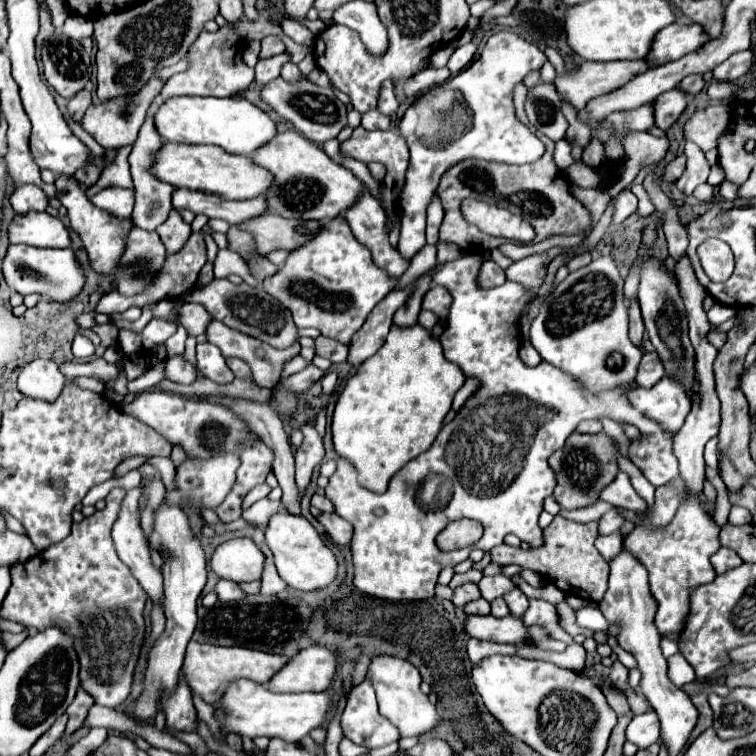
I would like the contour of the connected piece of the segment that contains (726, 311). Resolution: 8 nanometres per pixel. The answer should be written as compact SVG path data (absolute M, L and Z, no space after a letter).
M715 303L715 305L707 311L707 317L709 317L709 321L711 321L713 325L721 325L721 323L727 321L729 317L733 317L735 313L737 313L735 307L727 307L727 305L719 305L719 303Z

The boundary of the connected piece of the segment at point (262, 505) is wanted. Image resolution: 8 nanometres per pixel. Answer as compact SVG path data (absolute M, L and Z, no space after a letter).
M261 499L259 503L255 503L253 507L249 507L249 509L243 511L243 519L249 521L249 523L255 523L255 525L265 527L267 521L269 521L269 515L271 515L271 513L277 513L277 511L285 511L281 501Z

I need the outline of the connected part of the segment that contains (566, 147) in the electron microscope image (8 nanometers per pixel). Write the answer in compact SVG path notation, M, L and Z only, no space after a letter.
M561 139L561 141L555 143L553 159L555 159L555 163L557 163L557 167L559 167L561 171L565 171L571 163L575 163L573 157L571 157L571 145L569 145L565 139Z

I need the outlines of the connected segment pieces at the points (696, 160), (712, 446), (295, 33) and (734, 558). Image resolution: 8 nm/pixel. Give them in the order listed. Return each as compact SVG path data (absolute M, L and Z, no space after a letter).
M691 141L685 143L685 157L687 157L687 167L683 175L677 179L677 189L681 189L683 195L691 195L697 185L707 181L709 163L705 159L705 153Z
M715 437L705 445L705 463L707 463L709 467L717 469L719 459L717 459L717 439L715 439Z
M285 19L281 27L283 27L285 35L291 37L295 43L303 43L303 45L307 45L307 43L313 43L313 39L315 39L315 35L313 35L303 23L299 23L299 21Z
M720 547L720 549L712 555L710 562L716 573L725 573L727 569L739 567L739 565L743 563L741 557L739 557L733 549L727 549L727 547Z

